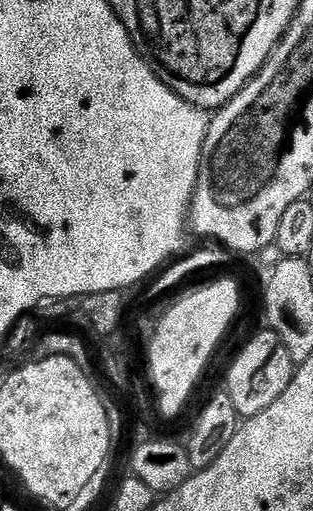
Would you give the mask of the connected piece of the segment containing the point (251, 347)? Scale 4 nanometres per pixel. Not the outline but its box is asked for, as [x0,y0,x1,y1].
[225,330,296,418]

